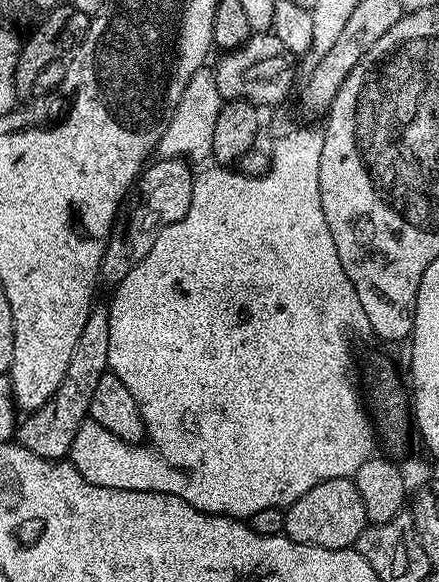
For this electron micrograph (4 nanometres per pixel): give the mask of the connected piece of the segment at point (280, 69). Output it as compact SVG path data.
M268 30L256 32L239 48L224 51L223 56L213 64L217 90L224 101L248 100L249 103L266 110L279 104L291 92L295 82L295 60L293 53Z

